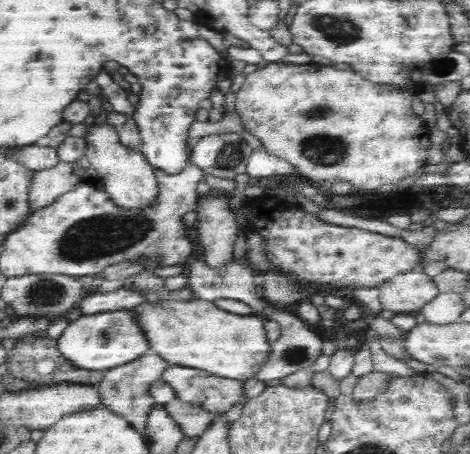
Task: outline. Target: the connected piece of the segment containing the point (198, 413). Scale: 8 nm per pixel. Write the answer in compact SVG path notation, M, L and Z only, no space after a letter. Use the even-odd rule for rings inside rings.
M176 396L174 400L159 406L180 427L184 437L198 436L198 434L206 430L208 422L210 422L210 413L206 409L198 405L188 404Z

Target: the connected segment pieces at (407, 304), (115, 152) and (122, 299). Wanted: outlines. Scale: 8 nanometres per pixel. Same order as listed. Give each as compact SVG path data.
M410 271L396 274L379 286L379 301L390 314L417 314L439 290L432 277L424 271Z
M89 122L86 139L87 149L85 157L89 160L91 166L96 169L97 176L99 177L97 181L103 184L103 188L112 199L114 206L127 211L148 211L157 207L157 204L160 203L160 188L156 169L148 163L142 152L136 152L136 150L123 147L120 144L115 128L106 124L93 125Z
M118 289L112 292L91 292L77 305L81 316L92 316L105 312L126 311L131 305L143 300L139 291Z

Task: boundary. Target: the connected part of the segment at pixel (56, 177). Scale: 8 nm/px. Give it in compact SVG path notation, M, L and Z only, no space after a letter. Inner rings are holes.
M58 161L56 166L36 172L29 190L32 212L50 206L81 183L79 176L72 173L72 167L68 162Z

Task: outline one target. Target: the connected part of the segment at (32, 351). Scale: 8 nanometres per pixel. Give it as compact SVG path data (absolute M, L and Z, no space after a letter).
M29 334L21 337L14 343L14 347L7 351L9 361L8 372L12 376L17 376L30 382L40 382L47 386L58 383L68 383L70 385L88 385L97 387L104 378L104 372L78 372L78 368L72 367L65 362L56 350L56 341L48 337L31 337Z

